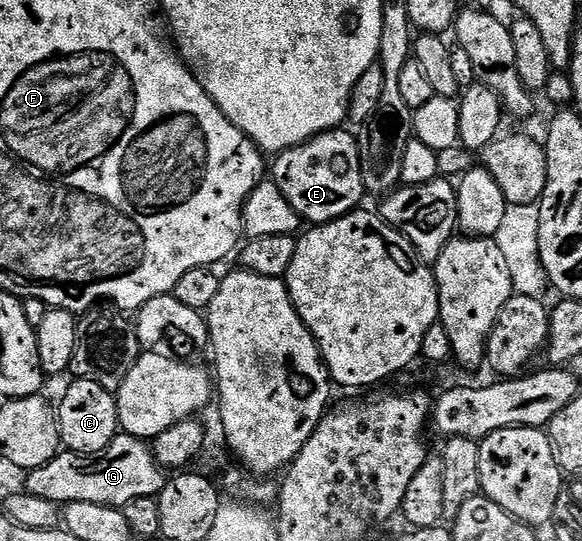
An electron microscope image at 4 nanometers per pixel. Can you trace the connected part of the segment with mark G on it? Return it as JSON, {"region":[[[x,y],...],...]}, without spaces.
{"region":[[[116,434],[113,442],[109,442],[109,446],[103,452],[92,456],[86,456],[80,452],[60,451],[59,455],[45,462],[45,466],[30,469],[26,476],[25,490],[29,494],[37,494],[37,498],[49,498],[49,502],[60,506],[73,502],[97,502],[97,506],[109,506],[120,510],[129,502],[133,502],[133,498],[158,497],[165,483],[165,469],[155,461],[150,443],[140,440],[138,436],[126,434]]]}

